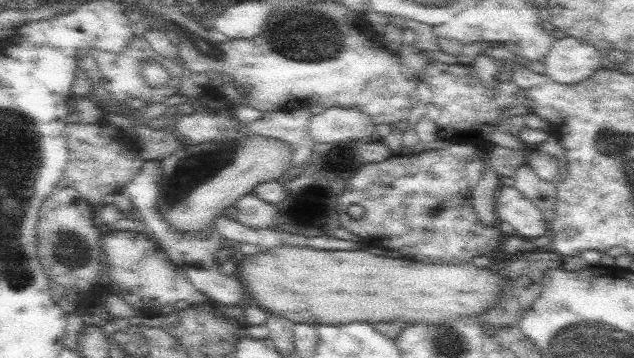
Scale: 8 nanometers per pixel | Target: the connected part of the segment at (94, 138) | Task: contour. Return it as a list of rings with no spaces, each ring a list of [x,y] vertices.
[[[109,122],[68,123],[66,135],[68,161],[62,174],[62,184],[78,190],[93,206],[102,202],[107,194],[129,184],[143,166],[144,160],[139,154],[137,141]]]

